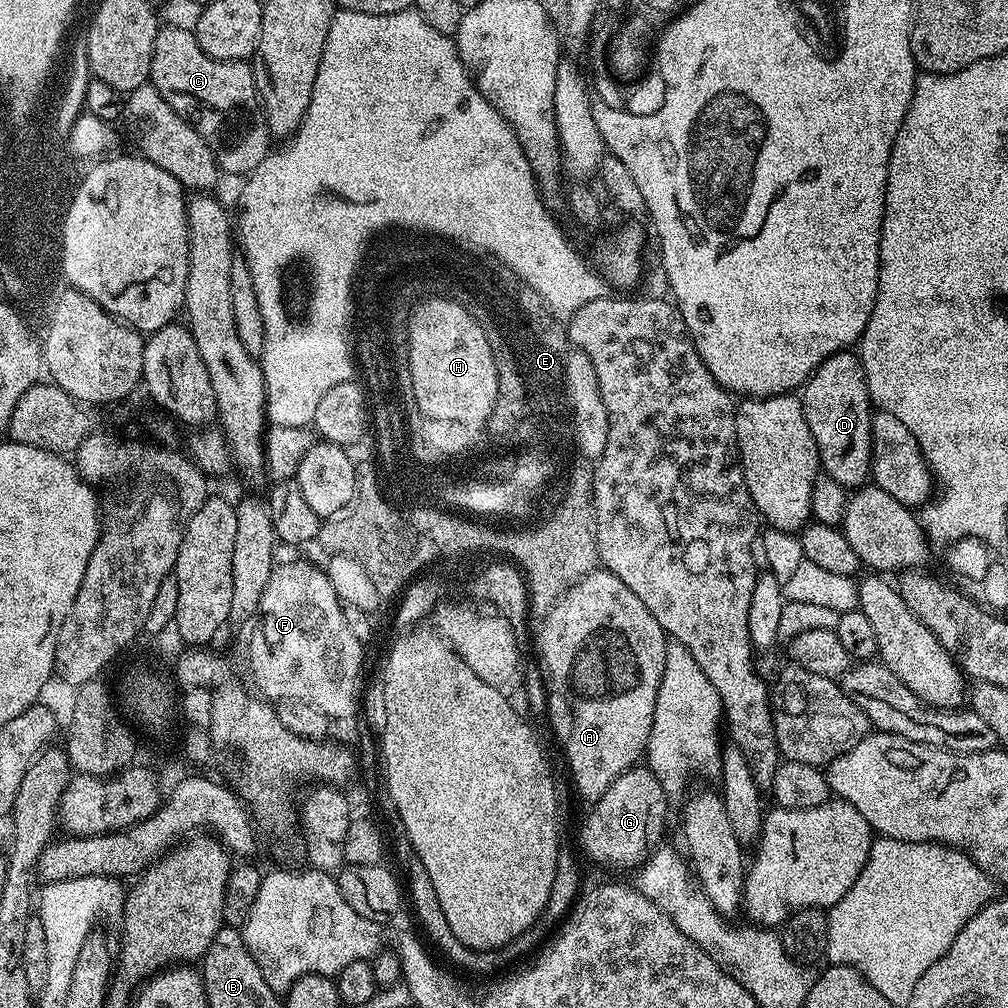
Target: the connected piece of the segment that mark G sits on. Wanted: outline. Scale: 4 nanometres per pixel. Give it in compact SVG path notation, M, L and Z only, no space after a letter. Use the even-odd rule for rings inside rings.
M637 766L631 768L622 778L618 778L602 794L600 800L591 805L592 813L584 820L584 825L580 828L580 844L584 847L584 852L596 864L601 864L604 868L629 868L635 870L661 847L664 836L664 823L668 820L668 807L670 801L668 795L662 790L656 775L647 766Z

